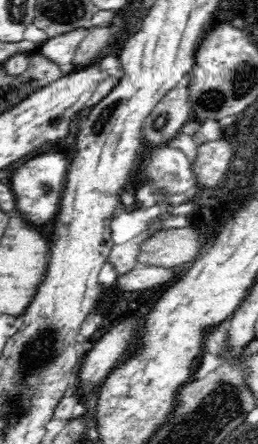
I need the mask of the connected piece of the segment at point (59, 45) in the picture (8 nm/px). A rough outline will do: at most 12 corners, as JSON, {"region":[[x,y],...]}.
{"region":[[88,27],[50,37],[37,52],[64,73],[77,69],[73,57]]}

